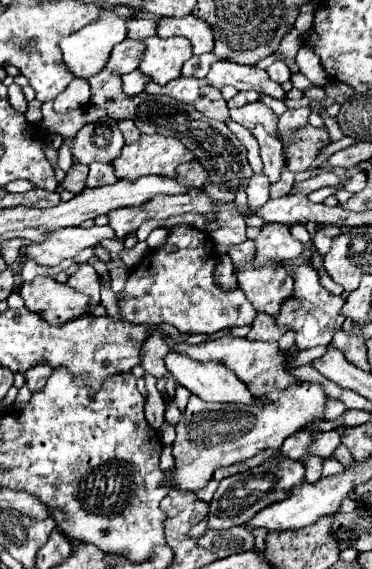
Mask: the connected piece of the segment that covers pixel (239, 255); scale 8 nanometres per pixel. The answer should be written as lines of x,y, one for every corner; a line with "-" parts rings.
247,239
247,241
239,243
239,245
231,245
231,247
227,249
227,255
231,257
233,265
239,267
241,261
245,261
245,259
249,259
249,257
255,255
255,243
253,243
251,239

